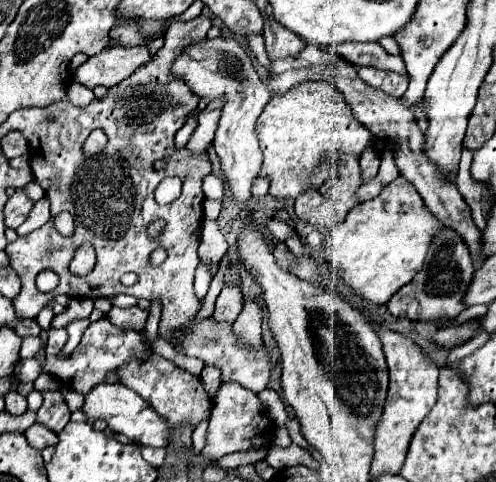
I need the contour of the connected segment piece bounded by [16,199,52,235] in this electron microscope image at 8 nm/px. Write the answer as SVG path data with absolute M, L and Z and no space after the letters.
M40 199L32 205L32 209L28 213L28 219L16 229L16 233L18 235L28 235L28 233L40 229L50 219L52 219L52 215L50 215L50 207L48 207L48 199Z

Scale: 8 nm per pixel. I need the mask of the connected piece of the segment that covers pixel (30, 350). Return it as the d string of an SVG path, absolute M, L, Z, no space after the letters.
M24 337L24 339L22 339L22 347L20 347L20 357L22 357L22 359L24 359L24 357L34 357L34 355L38 353L40 345L42 345L40 337Z

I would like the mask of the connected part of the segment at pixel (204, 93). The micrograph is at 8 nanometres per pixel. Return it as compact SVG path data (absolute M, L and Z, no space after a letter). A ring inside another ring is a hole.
M218 37L218 39L206 39L202 43L188 47L174 61L172 73L176 77L184 79L200 99L212 101L218 97L226 97L226 105L222 107L220 125L218 125L218 131L214 137L214 147L220 157L220 165L226 175L226 181L230 183L234 199L238 203L248 203L248 201L252 201L250 187L252 187L254 179L258 177L260 163L262 163L258 139L254 133L260 111L266 107L266 103L272 97L284 95L288 89L300 85L300 83L330 81L334 77L334 63L312 65L306 69L292 69L282 75L276 75L276 79L272 79L272 83L268 83L268 81L262 81L260 75L254 71L248 53L244 51L244 47L240 47L240 43L236 39Z

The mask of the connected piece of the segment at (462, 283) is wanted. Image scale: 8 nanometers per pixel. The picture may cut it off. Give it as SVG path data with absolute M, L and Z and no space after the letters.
M444 225L444 229L436 235L436 239L430 241L428 257L422 271L416 273L416 277L412 279L412 283L408 283L408 287L402 287L400 291L396 291L396 295L392 295L392 299L388 301L388 311L398 319L410 319L410 321L414 319L430 321L442 315L454 317L466 309L460 303L460 299L464 297L464 291L468 289L472 275L474 275L474 261L470 257L468 245L454 229Z

